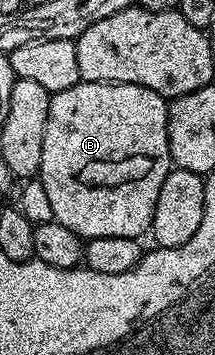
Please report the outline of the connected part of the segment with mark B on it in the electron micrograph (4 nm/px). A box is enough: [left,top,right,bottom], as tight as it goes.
[37,80,173,239]

